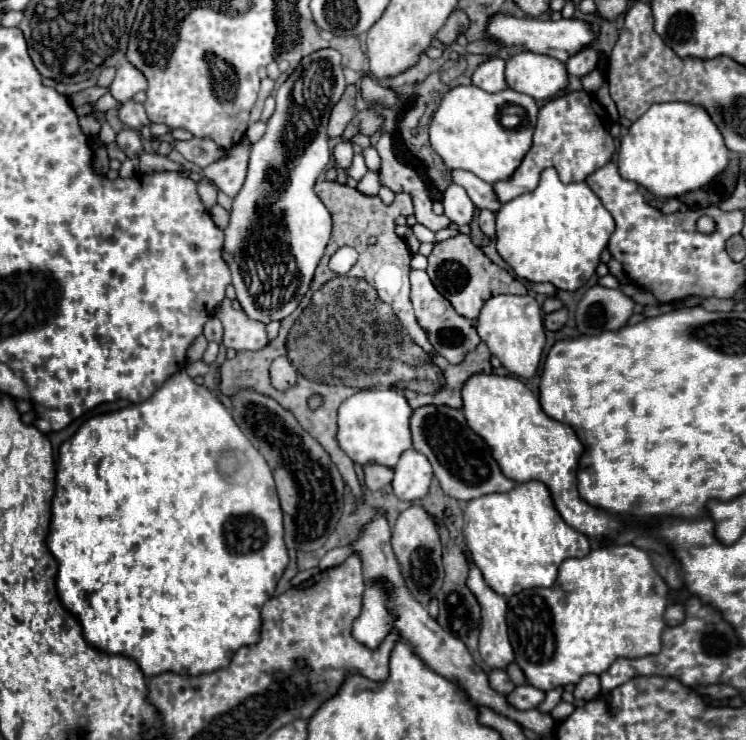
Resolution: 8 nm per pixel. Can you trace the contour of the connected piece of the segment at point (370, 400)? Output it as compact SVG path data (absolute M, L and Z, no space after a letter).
M359 390L351 398L347 398L339 408L337 442L343 448L343 452L361 466L375 462L393 468L399 456L411 448L411 416L413 408L407 404L407 398L397 390Z

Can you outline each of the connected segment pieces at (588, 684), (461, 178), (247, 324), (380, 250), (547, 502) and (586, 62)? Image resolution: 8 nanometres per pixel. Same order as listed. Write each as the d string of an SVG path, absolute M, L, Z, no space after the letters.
M585 674L581 680L579 680L579 684L575 686L575 698L579 700L579 698L583 698L583 700L591 700L591 698L595 698L597 694L599 694L599 690L601 690L601 686L599 686L599 676L597 674Z
M453 170L453 182L463 186L469 194L469 198L473 200L473 204L479 208L479 210L491 210L493 214L499 212L501 208L501 202L497 200L495 192L493 192L493 186L483 182L481 178L477 178L475 174L471 172L465 172L465 170Z
M225 298L215 308L215 316L221 320L225 328L223 344L233 350L261 350L269 344L265 324L257 320L249 320L243 310L233 310L231 300Z
M327 180L317 182L315 192L333 218L333 232L331 232L331 240L325 248L325 254L323 254L323 258L315 270L311 290L317 290L321 284L325 284L327 280L333 278L333 272L327 268L327 262L333 256L333 252L341 246L353 246L359 254L359 260L355 262L355 266L349 270L347 276L365 278L377 290L379 298L383 302L391 304L391 308L395 310L395 316L412 340L421 346L425 352L432 354L433 347L425 332L417 326L414 310L411 308L411 302L409 302L411 252L409 252L407 242L395 234L395 218L413 214L411 196L409 194L395 194L395 202L391 206L385 206L379 196L365 196L355 188L349 188L349 186L337 184L337 182L327 182Z
M537 480L517 484L503 494L469 500L463 520L469 558L481 568L485 582L507 598L525 588L553 584L561 560L567 560L569 556L587 556L591 552L589 538L565 524L555 510L549 488Z
M587 46L583 48L579 54L571 56L565 66L567 66L567 72L571 76L577 76L577 78L583 78L587 76L589 72L597 70L597 64L599 64L599 58L597 58L597 50L593 46Z

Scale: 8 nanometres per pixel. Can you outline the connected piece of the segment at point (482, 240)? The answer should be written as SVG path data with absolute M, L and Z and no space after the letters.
M473 220L469 226L471 226L471 234L469 234L469 236L471 236L473 244L477 244L479 248L483 248L483 246L487 246L487 244L491 242L491 238L487 238L487 236L481 232L481 228L479 228L479 224L477 224L475 220Z

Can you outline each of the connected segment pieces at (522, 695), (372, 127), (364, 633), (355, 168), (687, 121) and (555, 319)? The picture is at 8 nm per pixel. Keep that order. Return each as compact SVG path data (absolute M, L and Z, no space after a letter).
M517 686L517 688L507 696L509 704L515 706L517 710L537 708L543 698L545 698L545 692L533 688L533 686Z
M363 110L363 112L357 112L357 116L351 120L351 124L347 126L347 130L343 132L341 140L345 142L351 142L353 136L357 134L365 134L365 136L373 136L379 128L381 128L383 120L379 116L375 116L371 110Z
M373 578L367 582L363 592L361 614L353 620L353 638L363 646L375 650L387 634L397 632L395 614L389 610L387 600L393 594L393 584L385 578Z
M355 154L353 164L351 164L351 168L349 168L349 176L359 182L359 180L365 176L365 172L367 172L367 166L365 166L365 162L363 162L363 156L361 156L361 154Z
M653 104L621 138L617 166L621 176L647 188L653 196L673 198L709 184L727 168L729 148L709 112L697 104Z
M561 308L557 312L551 312L545 316L545 328L547 330L559 330L567 322L567 308Z

